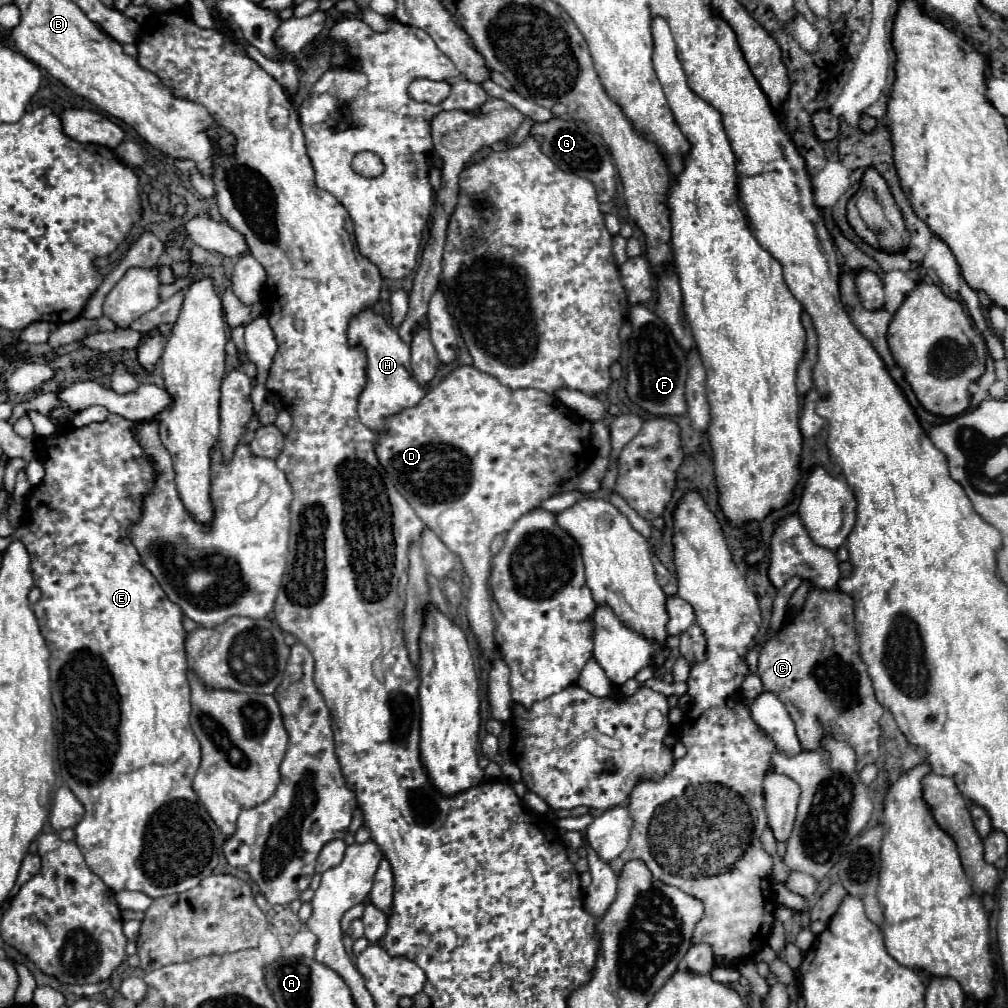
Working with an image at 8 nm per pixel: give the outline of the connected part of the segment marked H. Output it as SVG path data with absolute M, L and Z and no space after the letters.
M365 308L361 316L353 316L353 320L349 322L349 344L361 344L367 352L367 384L359 396L357 412L367 428L379 432L385 428L383 422L385 416L415 406L425 396L425 390L421 390L421 386L409 374L411 372L409 344L401 340L397 330L389 324L387 316L377 314L371 308Z

